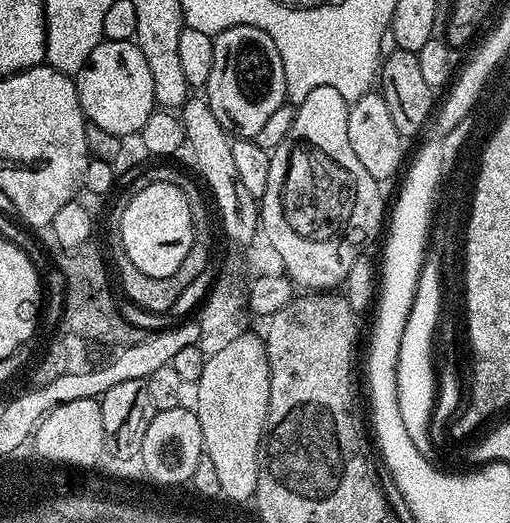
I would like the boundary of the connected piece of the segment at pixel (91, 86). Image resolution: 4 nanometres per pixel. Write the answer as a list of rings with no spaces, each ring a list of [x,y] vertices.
[[[102,39],[101,44],[95,46],[95,50],[91,50],[83,70],[75,77],[75,83],[77,97],[81,103],[81,110],[85,113],[86,121],[99,126],[102,130],[107,130],[108,134],[120,138],[136,137],[155,111],[157,99],[155,98],[155,82],[151,82],[151,69],[147,66],[147,58],[143,58],[143,50],[139,50],[139,46],[133,40]]]

